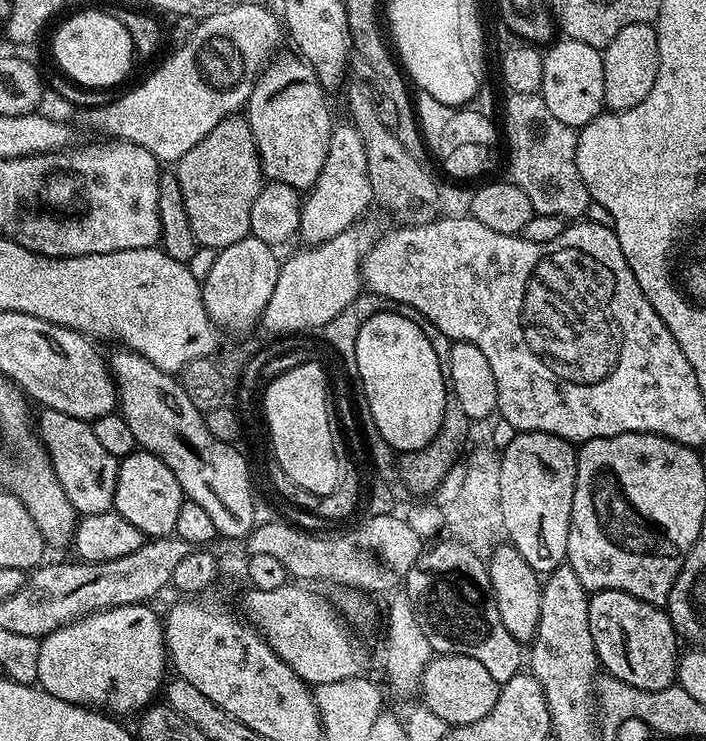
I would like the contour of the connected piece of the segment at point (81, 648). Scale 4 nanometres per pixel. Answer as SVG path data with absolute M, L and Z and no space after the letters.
M131 604L130 606L107 608L101 612L91 612L89 616L83 616L80 620L76 620L72 624L63 624L58 630L54 630L49 636L45 636L40 640L39 687L43 688L45 692L54 694L54 698L62 698L71 704L91 706L96 710L107 710L112 714L120 714L116 712L133 712L133 714L136 714L149 707L161 695L166 683L164 671L167 669L169 671L169 668L170 657L168 655L168 646L164 643L164 625L161 617L156 617L155 610L148 604Z

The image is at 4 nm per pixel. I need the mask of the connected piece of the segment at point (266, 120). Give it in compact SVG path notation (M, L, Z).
M291 55L273 59L261 72L246 105L246 119L253 130L265 177L277 184L308 190L326 162L334 119L328 113L325 85L312 65L299 55Z

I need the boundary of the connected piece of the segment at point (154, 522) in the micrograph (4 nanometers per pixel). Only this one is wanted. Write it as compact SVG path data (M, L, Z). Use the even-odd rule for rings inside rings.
M137 450L120 460L114 511L138 526L145 537L173 535L178 522L178 509L185 498L184 491L178 486L178 478L174 478L174 470L170 470L170 466L166 466L166 462L154 453Z

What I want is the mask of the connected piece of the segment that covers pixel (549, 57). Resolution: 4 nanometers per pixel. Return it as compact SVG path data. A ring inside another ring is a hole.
M560 38L547 51L543 53L544 69L539 93L543 96L546 106L550 106L550 114L554 114L558 122L567 124L573 130L579 130L600 115L605 107L604 57L601 49L596 49L584 40Z

